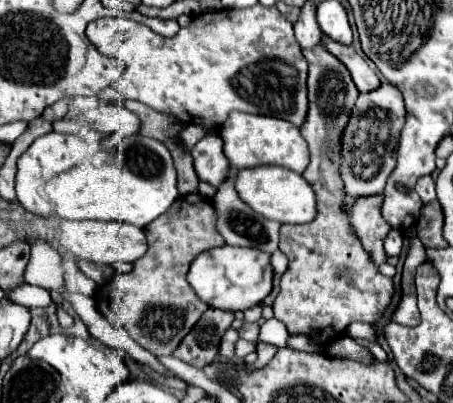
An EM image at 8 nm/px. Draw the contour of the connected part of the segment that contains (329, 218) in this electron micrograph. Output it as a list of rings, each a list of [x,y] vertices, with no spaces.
[[[320,44],[312,50],[304,50],[304,56],[310,64],[310,110],[300,132],[308,142],[310,164],[302,176],[314,188],[316,218],[308,224],[284,224],[280,228],[280,250],[290,262],[288,270],[282,274],[280,294],[276,296],[272,308],[274,316],[286,324],[288,332],[306,332],[318,342],[328,344],[336,338],[336,334],[340,336],[350,322],[376,322],[390,304],[394,286],[392,278],[378,274],[374,262],[350,230],[348,216],[340,210],[344,196],[344,186],[338,174],[340,134],[360,92],[354,86],[346,66],[328,54]]]

